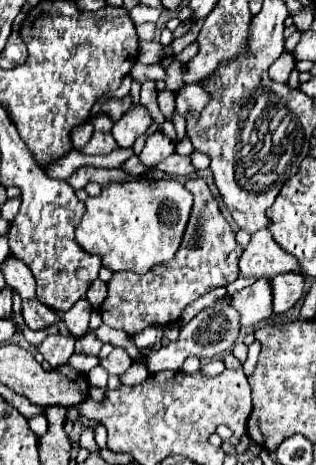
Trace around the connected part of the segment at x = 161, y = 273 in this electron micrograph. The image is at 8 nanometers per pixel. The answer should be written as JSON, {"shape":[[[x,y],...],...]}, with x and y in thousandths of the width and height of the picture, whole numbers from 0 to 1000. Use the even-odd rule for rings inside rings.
{"shape":[[[642,383],[592,387],[585,404],[611,417],[611,447],[554,555],[541,563],[497,568],[453,594],[421,585],[364,585],[345,606],[345,632],[320,658],[320,680],[339,701],[427,723],[478,697],[547,697],[585,658],[617,649],[630,637],[750,602],[750,563],[769,546],[769,529],[744,520],[731,482],[693,456],[687,430]]]}

